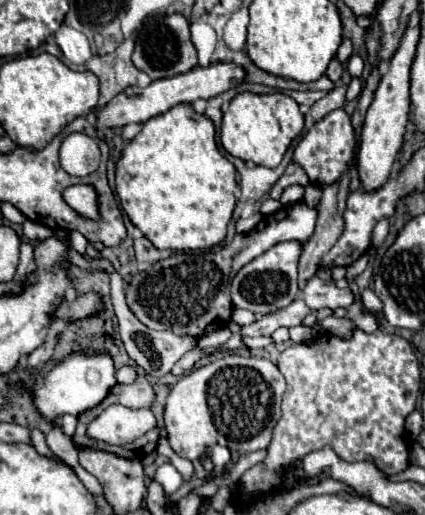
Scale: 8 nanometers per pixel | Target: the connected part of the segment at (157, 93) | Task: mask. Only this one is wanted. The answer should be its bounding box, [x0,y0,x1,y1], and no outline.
[96,62,244,128]

